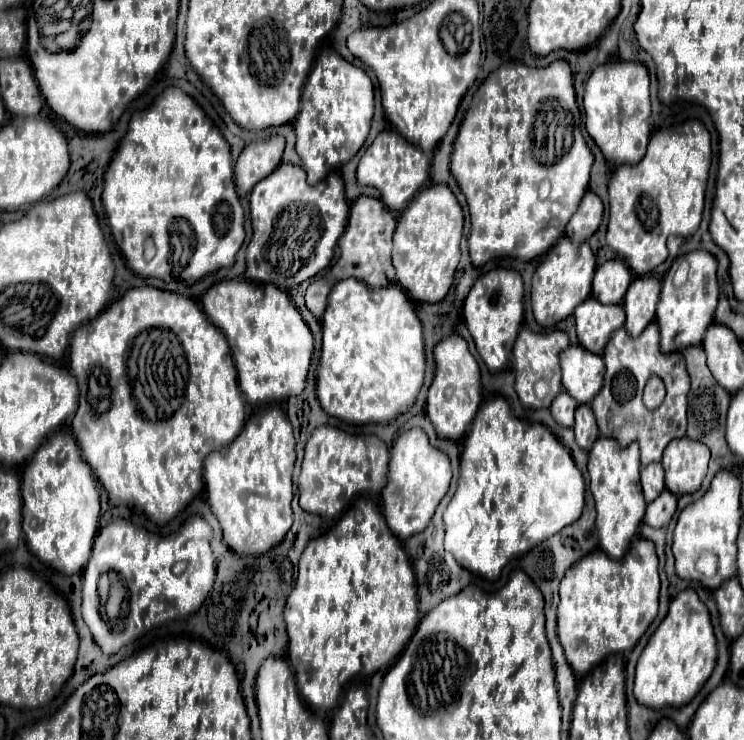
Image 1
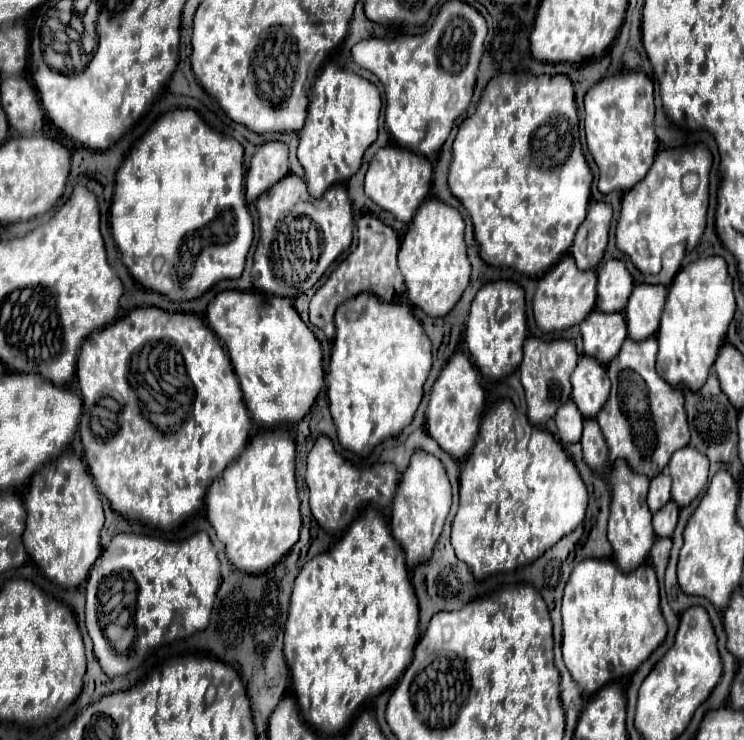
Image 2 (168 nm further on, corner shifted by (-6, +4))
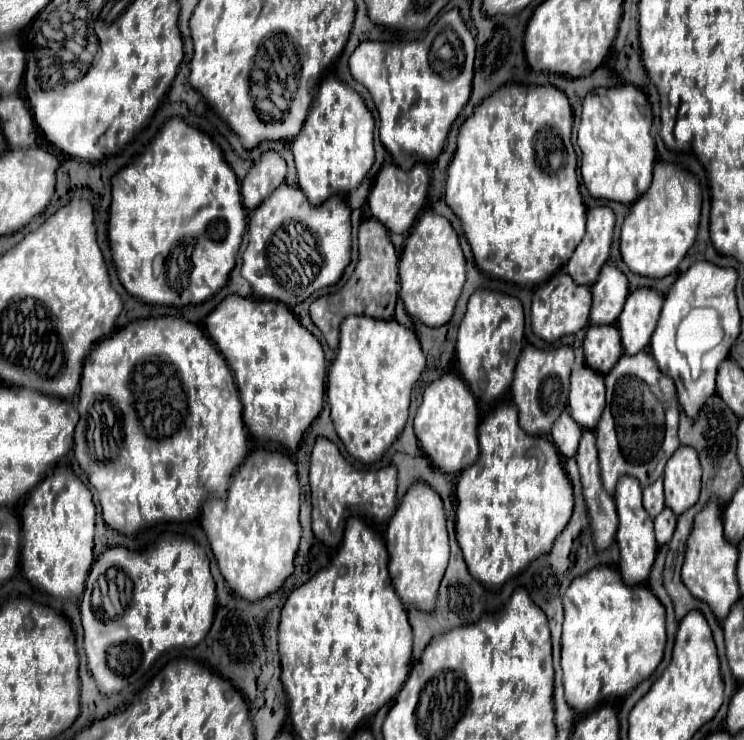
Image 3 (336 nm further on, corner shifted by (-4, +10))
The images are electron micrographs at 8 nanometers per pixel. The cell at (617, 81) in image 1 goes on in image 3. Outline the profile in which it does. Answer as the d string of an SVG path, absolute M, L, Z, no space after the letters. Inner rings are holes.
M619 85L619 87L599 87L593 93L589 93L583 101L583 113L579 121L579 135L577 145L583 151L581 157L581 175L583 181L595 199L613 199L619 203L629 205L635 201L637 195L641 195L651 185L651 173L655 165L655 139L651 135L653 125L653 113L651 105L645 97L645 93L633 85Z

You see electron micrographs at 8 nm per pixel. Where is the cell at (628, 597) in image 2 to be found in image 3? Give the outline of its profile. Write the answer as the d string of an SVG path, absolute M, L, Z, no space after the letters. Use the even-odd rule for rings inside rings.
M597 565L589 573L577 577L563 597L563 637L561 637L561 669L567 703L581 713L593 711L605 701L625 697L639 681L649 677L663 659L667 641L665 607L647 585L625 585L617 571Z

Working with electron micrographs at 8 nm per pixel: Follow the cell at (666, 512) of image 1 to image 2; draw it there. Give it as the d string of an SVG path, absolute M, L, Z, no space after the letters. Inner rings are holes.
M673 501L667 503L663 511L657 511L653 515L653 527L655 527L657 537L671 537L677 525L677 517L679 517L679 507Z

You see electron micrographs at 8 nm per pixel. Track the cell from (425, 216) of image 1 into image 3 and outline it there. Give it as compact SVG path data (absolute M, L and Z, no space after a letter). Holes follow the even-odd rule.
M433 209L423 211L407 235L405 249L399 261L399 277L401 277L401 299L405 303L407 313L413 319L429 327L445 325L455 309L455 303L461 295L465 283L465 255L459 245L459 235L453 229L451 221L443 215L437 215Z

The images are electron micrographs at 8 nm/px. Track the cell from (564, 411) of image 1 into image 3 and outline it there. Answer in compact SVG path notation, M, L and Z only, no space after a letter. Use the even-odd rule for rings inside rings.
M569 411L561 413L557 425L553 425L551 439L563 457L573 457L577 453L581 431L583 429L573 421L573 417L569 417Z

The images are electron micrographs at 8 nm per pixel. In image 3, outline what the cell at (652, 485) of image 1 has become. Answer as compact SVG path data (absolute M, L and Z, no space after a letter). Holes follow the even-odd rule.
M657 479L653 485L647 485L643 489L643 507L645 511L655 517L657 513L661 513L661 509L665 507L665 497L663 497L663 479Z

